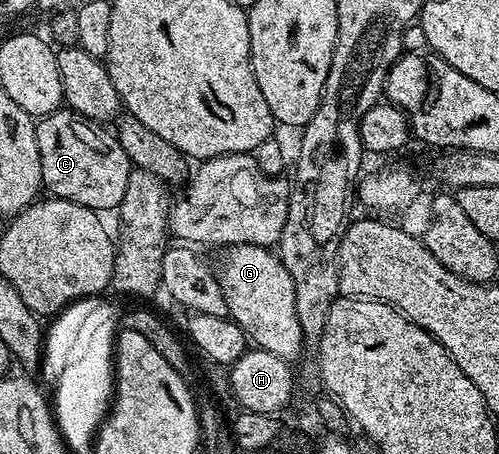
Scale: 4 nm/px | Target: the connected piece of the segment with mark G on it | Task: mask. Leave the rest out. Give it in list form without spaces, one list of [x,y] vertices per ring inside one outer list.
[[[234,245],[227,250],[218,268],[228,317],[244,330],[249,342],[289,363],[304,349],[302,323],[298,323],[298,303],[294,299],[294,279],[271,248],[263,245]]]

